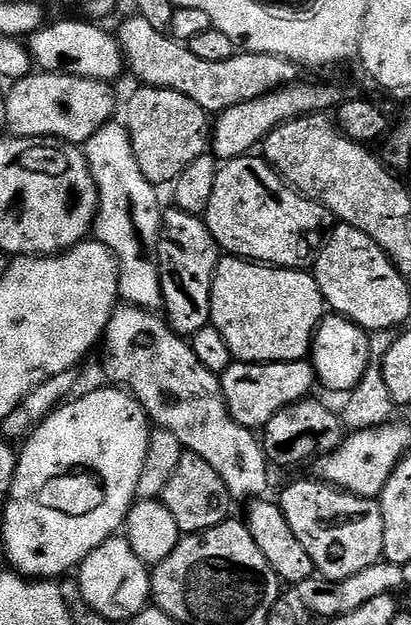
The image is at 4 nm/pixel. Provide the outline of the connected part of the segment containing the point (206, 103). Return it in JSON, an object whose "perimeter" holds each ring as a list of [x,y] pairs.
{"perimeter":[[[139,16],[131,17],[118,29],[118,41],[127,69],[130,74],[132,70],[137,83],[159,90],[182,92],[182,96],[190,96],[190,100],[208,111],[209,115],[219,116],[236,105],[258,100],[291,86],[301,77],[301,67],[282,56],[237,52],[230,60],[202,60],[194,56],[185,43],[177,42],[171,33],[152,27]]]}

